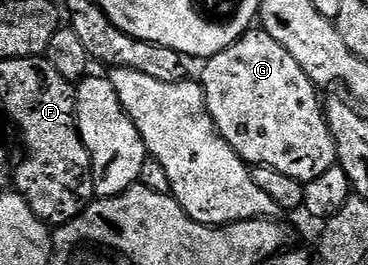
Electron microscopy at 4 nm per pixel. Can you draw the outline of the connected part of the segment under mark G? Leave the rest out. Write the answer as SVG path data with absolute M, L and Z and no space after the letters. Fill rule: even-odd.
M260 28L250 29L231 48L219 52L208 59L199 75L199 81L205 93L207 112L215 124L215 128L231 144L231 148L250 167L266 166L275 168L275 172L283 172L283 176L291 176L302 184L315 180L315 176L323 176L327 168L337 161L337 149L333 137L325 123L325 111L322 103L317 103L318 87L295 64L295 59L287 53L267 32Z

